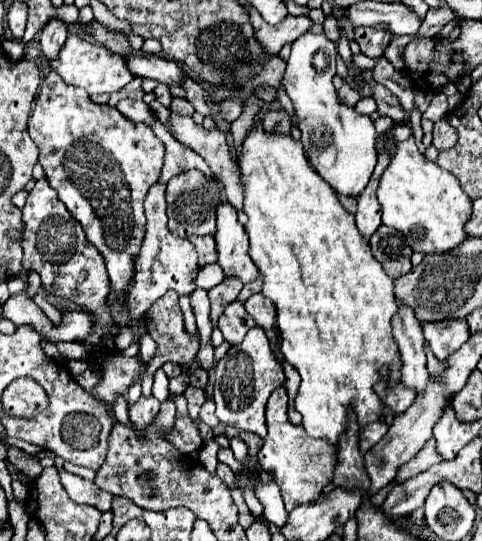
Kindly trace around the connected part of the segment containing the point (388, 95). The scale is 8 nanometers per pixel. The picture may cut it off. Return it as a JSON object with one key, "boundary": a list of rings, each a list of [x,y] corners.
{"boundary":[[[364,70],[362,74],[364,74],[364,80],[374,88],[374,100],[376,100],[376,104],[378,104],[378,114],[382,114],[382,116],[390,116],[394,122],[408,124],[406,112],[402,110],[398,98],[396,98],[388,88],[384,88],[384,86],[378,84],[378,82],[374,82],[370,70]]]}

